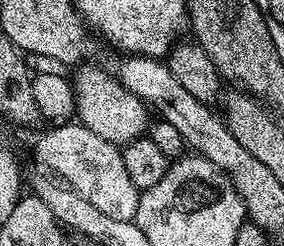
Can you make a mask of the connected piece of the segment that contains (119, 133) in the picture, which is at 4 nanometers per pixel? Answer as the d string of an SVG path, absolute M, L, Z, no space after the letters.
M83 65L74 72L75 110L78 122L93 129L97 137L116 145L126 145L140 138L149 127L149 108L119 84L118 78L95 65Z

